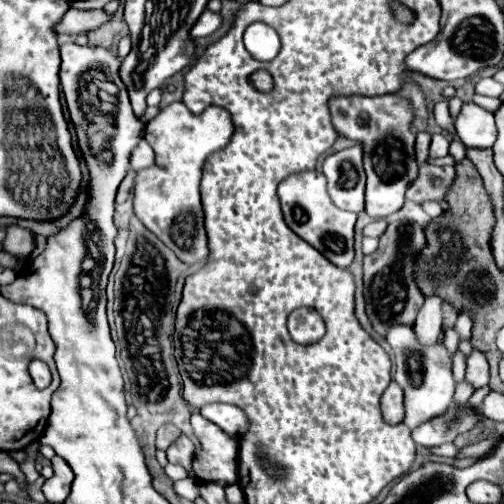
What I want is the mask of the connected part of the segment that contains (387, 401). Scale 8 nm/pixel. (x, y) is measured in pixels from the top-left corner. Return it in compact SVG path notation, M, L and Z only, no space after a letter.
M392 381L388 385L388 389L384 391L382 395L382 401L380 401L380 409L382 409L382 417L386 423L390 425L398 425L402 421L402 415L404 415L404 403L402 403L402 391L398 387L396 381Z

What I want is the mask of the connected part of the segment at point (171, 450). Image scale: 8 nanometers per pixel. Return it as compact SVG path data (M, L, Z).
M180 435L180 437L166 449L166 455L168 455L168 457L184 457L184 469L188 471L188 477L190 477L196 485L200 485L198 477L196 477L194 471L192 471L194 453L196 453L196 447L194 447L194 443L192 443L186 435Z

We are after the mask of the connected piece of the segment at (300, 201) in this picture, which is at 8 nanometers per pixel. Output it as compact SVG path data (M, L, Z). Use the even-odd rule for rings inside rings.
M302 171L288 175L278 185L278 199L282 205L284 221L286 225L302 237L306 243L310 243L314 249L318 249L326 259L330 259L336 267L348 267L354 259L354 223L356 213L348 213L344 209L338 209L328 193L326 193L326 179L318 171Z

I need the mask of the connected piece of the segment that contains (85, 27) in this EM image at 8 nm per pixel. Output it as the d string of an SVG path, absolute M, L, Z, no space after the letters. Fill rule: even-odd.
M68 9L64 19L56 25L56 31L58 33L68 33L68 35L84 33L84 31L92 31L92 29L100 27L104 21L108 21L108 13L104 13L104 11Z

